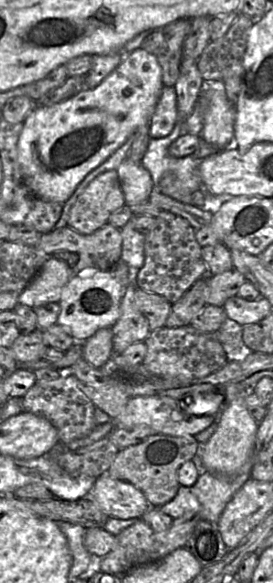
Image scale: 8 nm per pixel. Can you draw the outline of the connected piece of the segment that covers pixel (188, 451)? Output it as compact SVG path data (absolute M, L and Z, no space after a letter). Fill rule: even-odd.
M155 434L140 443L119 451L111 463L108 474L118 480L127 481L139 489L150 506L161 507L171 501L177 494L179 468L197 454L200 444L195 436L175 437Z

